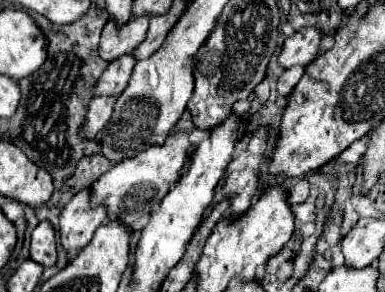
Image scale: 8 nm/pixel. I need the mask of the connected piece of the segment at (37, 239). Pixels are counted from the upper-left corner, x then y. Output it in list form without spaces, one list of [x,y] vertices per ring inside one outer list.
[[[41,221],[31,233],[31,259],[43,267],[53,267],[57,259],[55,249],[55,231],[49,221]]]

